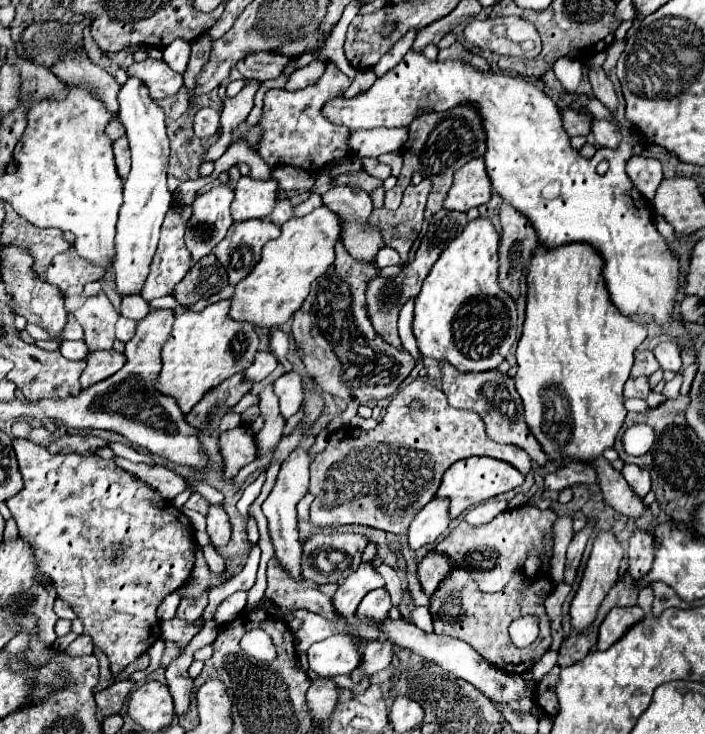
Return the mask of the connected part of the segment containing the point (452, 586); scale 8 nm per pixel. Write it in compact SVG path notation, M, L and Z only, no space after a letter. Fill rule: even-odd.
M454 570L440 584L438 592L434 592L432 596L430 614L434 620L442 620L442 624L434 624L434 632L468 642L470 646L480 650L480 654L486 660L500 666L508 674L526 674L544 656L544 652L548 652L552 644L550 618L544 612L544 600L548 592L552 592L550 578L536 578L528 588L522 588L522 576L518 574L510 580L510 584L504 590L496 594L486 594L478 590L478 584L470 578L470 574L462 574L462 570ZM524 614L536 614L540 618L540 634L530 646L518 648L512 644L508 636L508 626L514 618Z

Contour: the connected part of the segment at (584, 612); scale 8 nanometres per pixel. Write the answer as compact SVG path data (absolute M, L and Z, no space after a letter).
M600 532L596 536L596 542L594 542L594 548L592 548L592 554L590 554L590 560L586 564L586 570L584 570L584 576L582 576L582 582L580 582L580 588L570 604L570 624L572 624L572 630L574 632L584 632L596 618L596 612L602 604L602 600L606 598L608 590L612 588L612 584L618 580L620 576L620 560L622 560L622 548L620 544L616 542L616 538L608 532Z

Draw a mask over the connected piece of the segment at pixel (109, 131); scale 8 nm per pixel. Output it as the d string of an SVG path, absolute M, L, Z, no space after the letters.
M113 119L108 123L105 129L106 135L111 139L112 142L125 135L125 129L120 119Z

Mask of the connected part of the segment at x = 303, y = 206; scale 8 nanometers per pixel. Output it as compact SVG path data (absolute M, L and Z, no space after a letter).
M312 193L306 201L304 201L295 208L294 217L304 216L312 212L314 208L318 208L321 205L322 205L322 195Z

